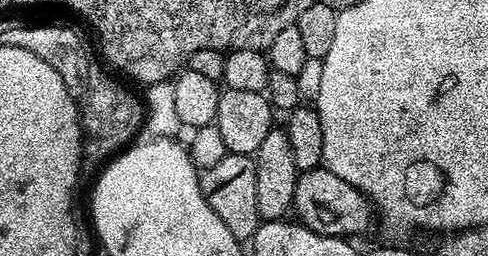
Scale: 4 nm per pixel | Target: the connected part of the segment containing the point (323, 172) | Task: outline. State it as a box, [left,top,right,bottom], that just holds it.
[294,168,374,238]

